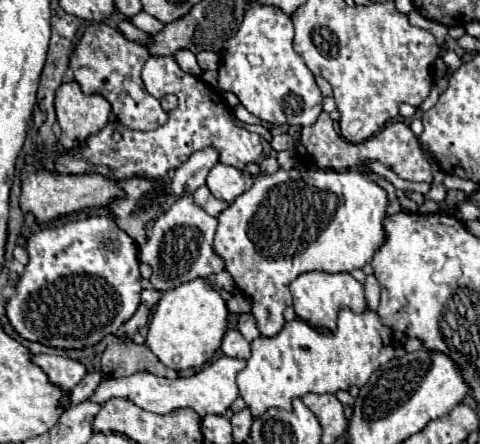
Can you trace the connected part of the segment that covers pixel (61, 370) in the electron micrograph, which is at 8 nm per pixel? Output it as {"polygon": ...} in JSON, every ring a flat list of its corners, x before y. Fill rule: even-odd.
{"polygon":[[40,353,40,355,34,355,32,361,36,365,40,365,44,369,44,373,48,375,48,379,52,383,60,385,62,389,72,389,86,375,86,367,80,361,74,361,74,359,68,359,68,357]]}

